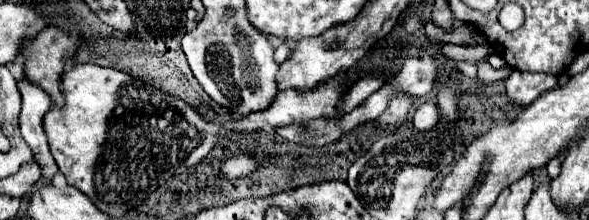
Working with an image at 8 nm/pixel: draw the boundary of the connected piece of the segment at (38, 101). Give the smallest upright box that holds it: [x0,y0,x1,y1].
[19,77,59,179]

